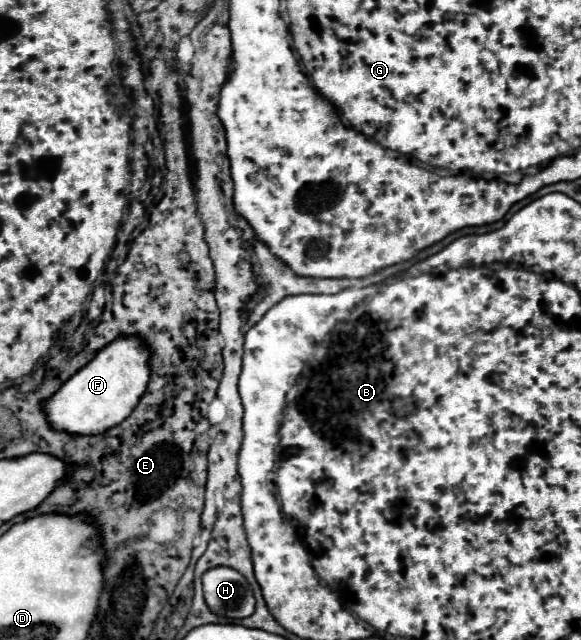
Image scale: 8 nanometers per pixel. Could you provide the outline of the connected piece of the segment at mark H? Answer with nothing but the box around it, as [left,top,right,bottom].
[203,566,255,620]

